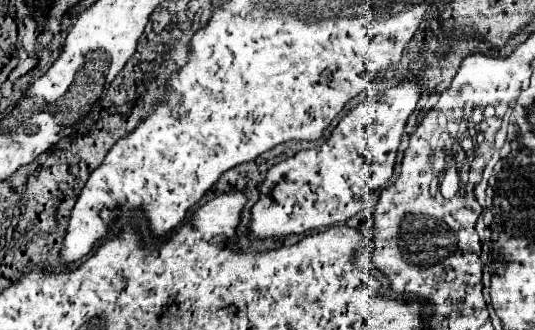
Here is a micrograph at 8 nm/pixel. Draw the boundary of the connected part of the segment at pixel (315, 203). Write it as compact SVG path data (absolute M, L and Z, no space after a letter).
M412 79L366 97L352 107L334 129L334 135L316 149L300 151L268 171L260 199L252 207L252 237L286 237L334 223L344 223L364 209L372 191L382 189L394 173L396 151L404 125L422 95L422 83Z

